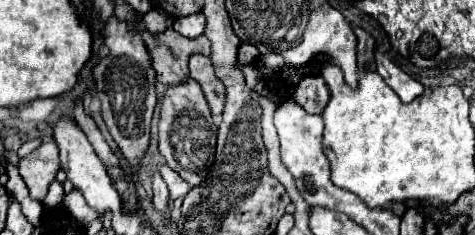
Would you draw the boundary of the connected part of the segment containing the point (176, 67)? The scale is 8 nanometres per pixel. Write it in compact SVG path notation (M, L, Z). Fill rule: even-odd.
M173 28L163 32L161 36L143 32L143 40L153 56L157 82L165 86L177 86L187 80L187 60L191 54L211 54L211 42L207 40L207 36L185 38Z

